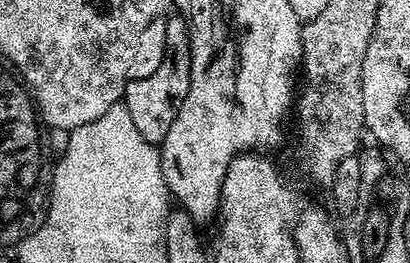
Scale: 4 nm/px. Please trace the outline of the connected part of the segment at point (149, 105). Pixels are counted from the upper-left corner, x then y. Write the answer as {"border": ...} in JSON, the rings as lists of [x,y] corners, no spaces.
{"border":[[[174,16],[167,17],[164,57],[157,71],[145,79],[129,82],[121,98],[141,139],[156,147],[162,146],[165,135],[169,135],[169,127],[173,127],[173,119],[177,119],[177,111],[181,111],[181,103],[185,103],[185,95],[189,95],[191,82],[191,31],[183,16]]]}

